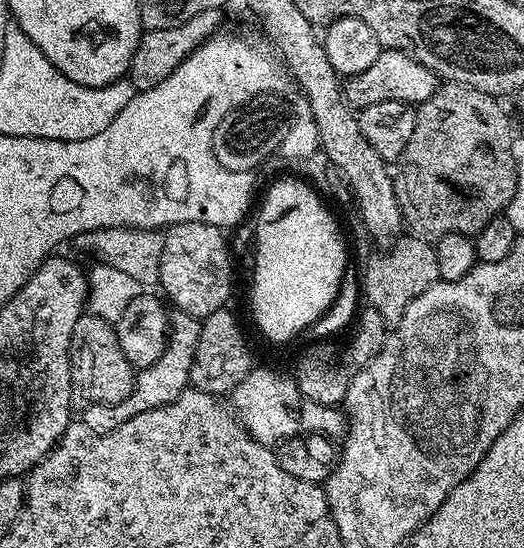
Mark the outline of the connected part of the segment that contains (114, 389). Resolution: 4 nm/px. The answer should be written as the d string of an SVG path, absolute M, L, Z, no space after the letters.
M91 313L80 316L74 325L72 334L72 402L76 405L89 403L117 403L130 397L130 389L136 384L136 371L130 361L126 361L126 353L122 353L122 345L116 336L113 324L102 317Z

